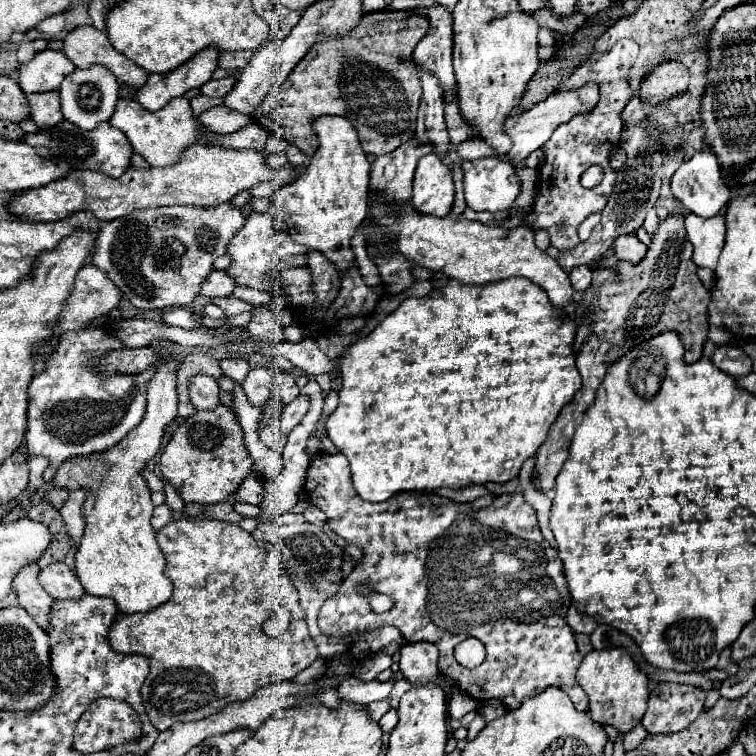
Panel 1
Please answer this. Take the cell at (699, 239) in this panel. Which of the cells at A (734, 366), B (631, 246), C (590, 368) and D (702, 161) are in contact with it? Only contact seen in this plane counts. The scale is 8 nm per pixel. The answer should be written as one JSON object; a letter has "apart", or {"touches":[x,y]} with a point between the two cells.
{"A":"apart","B":"apart","C":{"touches":[689,241]},"D":{"touches":[705,217]}}

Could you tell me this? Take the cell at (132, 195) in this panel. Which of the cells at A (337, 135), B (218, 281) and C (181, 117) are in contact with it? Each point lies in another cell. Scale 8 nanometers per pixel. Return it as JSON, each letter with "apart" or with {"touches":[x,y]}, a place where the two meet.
{"A":{"touches":[291,180]},"B":"apart","C":{"touches":[177,160]}}

